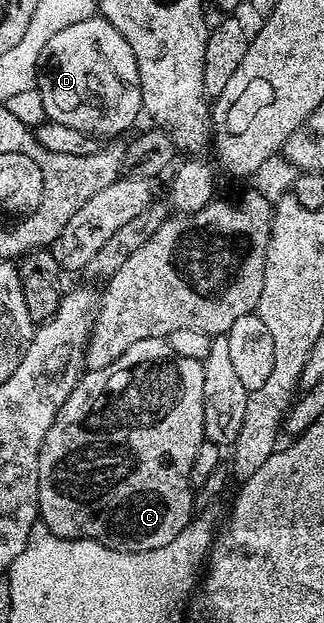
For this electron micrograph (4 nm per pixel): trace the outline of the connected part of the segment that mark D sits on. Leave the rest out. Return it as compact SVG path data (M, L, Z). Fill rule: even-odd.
M93 17L68 25L52 37L46 46L44 62L40 67L40 91L42 87L42 107L49 121L82 130L86 134L103 137L118 135L126 131L138 115L143 114L142 94L140 93L140 73L136 69L136 57L132 57L132 48L128 41L116 33L116 29L107 19Z

